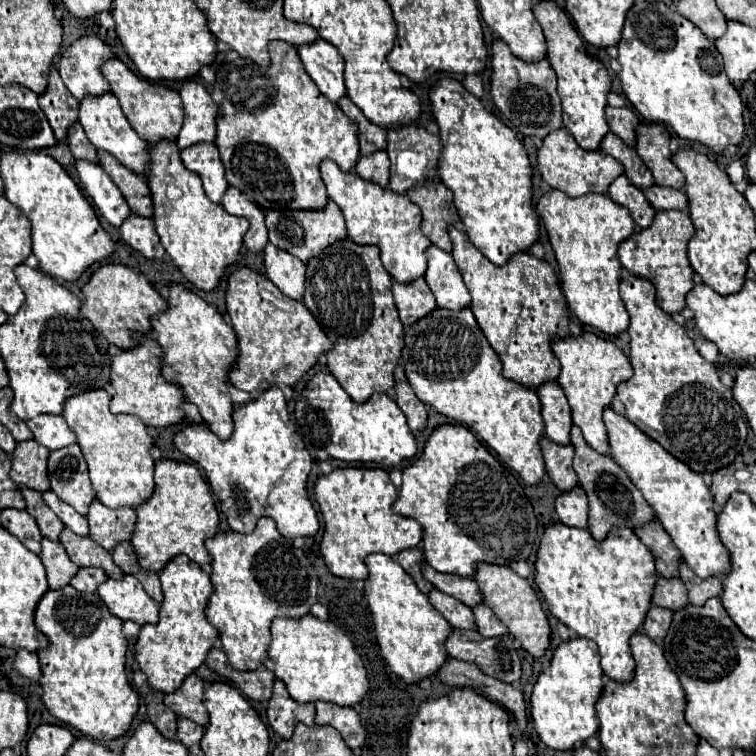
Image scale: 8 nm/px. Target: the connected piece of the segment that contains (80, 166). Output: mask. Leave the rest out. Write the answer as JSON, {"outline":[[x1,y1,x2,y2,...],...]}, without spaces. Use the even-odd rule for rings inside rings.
{"outline":[[77,161,75,163,79,181,83,191,87,193,89,201,93,203,93,207,115,227,119,227,123,223,123,219,129,215,129,205,123,199,121,191,117,189,117,185,111,181,111,177,97,165,91,161]]}

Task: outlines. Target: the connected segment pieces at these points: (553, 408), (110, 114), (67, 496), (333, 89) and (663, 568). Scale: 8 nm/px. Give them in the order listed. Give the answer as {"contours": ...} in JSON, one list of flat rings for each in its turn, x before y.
{"contours":[[[547,381,547,383,539,385,535,391,541,401,545,435,559,445,569,443,569,429,571,429,573,421,571,421,571,409,569,409,567,397,561,391,559,383]],[[113,93,85,95,83,101,79,103,79,123,83,125,87,139,97,149,115,155,127,169,131,169,137,175,143,175,143,171,147,171,147,143,129,125]],[[79,445,51,451,47,473,51,481,51,491,61,501,69,503,77,513,87,515,87,507,91,499,95,499,95,491,91,487,87,463,81,455]],[[317,39,317,43,297,47,297,53,303,61,305,71,315,81,319,91,333,103,345,95,343,83,343,57,339,51,327,43,325,39]],[[651,521,633,531,639,537,639,541,645,543,649,547,649,551,653,551,657,573,663,577,675,577,681,555,679,555,677,547,673,545,673,541,669,539,669,535,665,533,663,525,659,521]]]}

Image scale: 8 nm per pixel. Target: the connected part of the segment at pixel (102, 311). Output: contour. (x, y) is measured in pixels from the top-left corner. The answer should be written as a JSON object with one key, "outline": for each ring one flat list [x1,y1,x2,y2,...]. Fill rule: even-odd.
{"outline":[[105,263,93,275,81,289,83,301,79,313,91,321,91,325,107,337,111,345,117,345,119,349,129,349,135,341,131,339,133,331,145,333,149,325,149,317,155,313,161,313,167,309,165,299,153,289,153,285,135,269,119,265,119,263]]}

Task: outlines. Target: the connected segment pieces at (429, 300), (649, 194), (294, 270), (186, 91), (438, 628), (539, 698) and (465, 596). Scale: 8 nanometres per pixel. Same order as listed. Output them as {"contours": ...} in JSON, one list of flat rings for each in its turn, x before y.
{"contours":[[[423,277,413,279,411,283,393,281,391,291,393,291,393,299,395,299,399,319,403,321,403,325,415,323,417,319,425,317,427,313,431,313,437,307]],[[651,185,643,189,643,195,655,209,687,209,687,195,679,189]],[[267,243,263,253,267,277,281,289,283,295,291,299,301,299,305,283,305,263,301,259,295,259,287,251,279,251,273,243]],[[197,79,183,81,183,87,179,89,185,109,185,121,177,135,177,147,185,149,193,143,201,141,213,141,215,139,215,117,217,117,217,105,213,103,211,95]],[[371,553,365,559,365,565,369,575,365,579,363,597,371,611,371,621,375,625,375,637,383,659,405,683,417,683,423,677,433,675,447,659,443,641,451,633,451,625,391,555]],[[573,637,561,641,555,647,549,669,537,677,531,695,531,723,539,739,551,749,573,749,587,737,593,737,599,729,595,715,595,701,603,689,603,671,599,665,599,653,585,637]],[[427,561,421,563,421,571,423,571,423,577,433,583,439,591,459,599,461,603,465,605,477,605,481,603,481,593,479,593,479,587,473,579,469,577,459,577,459,575,447,575,447,573,439,573,435,571]]]}

